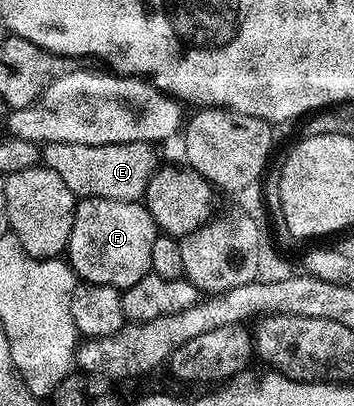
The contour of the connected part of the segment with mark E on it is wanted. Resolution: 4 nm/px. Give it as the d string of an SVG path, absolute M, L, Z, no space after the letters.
M46 142L41 149L41 161L46 168L57 171L57 175L75 193L76 198L104 197L118 201L139 201L147 192L147 184L157 168L154 148L145 143L128 145L86 145L85 143Z

